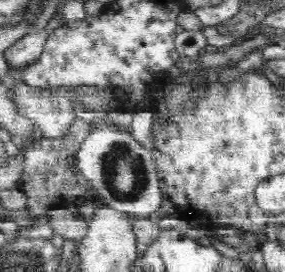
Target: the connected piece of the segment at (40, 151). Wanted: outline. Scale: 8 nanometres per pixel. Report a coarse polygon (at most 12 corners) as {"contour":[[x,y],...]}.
{"contour":[[93,126],[37,135],[17,188],[35,217],[95,192],[76,166]]}

